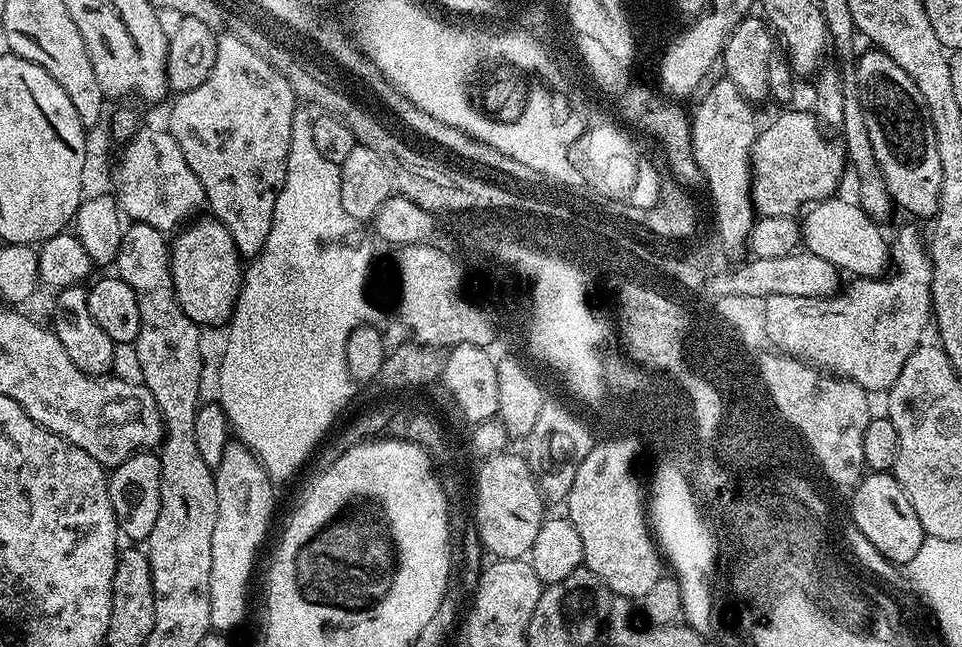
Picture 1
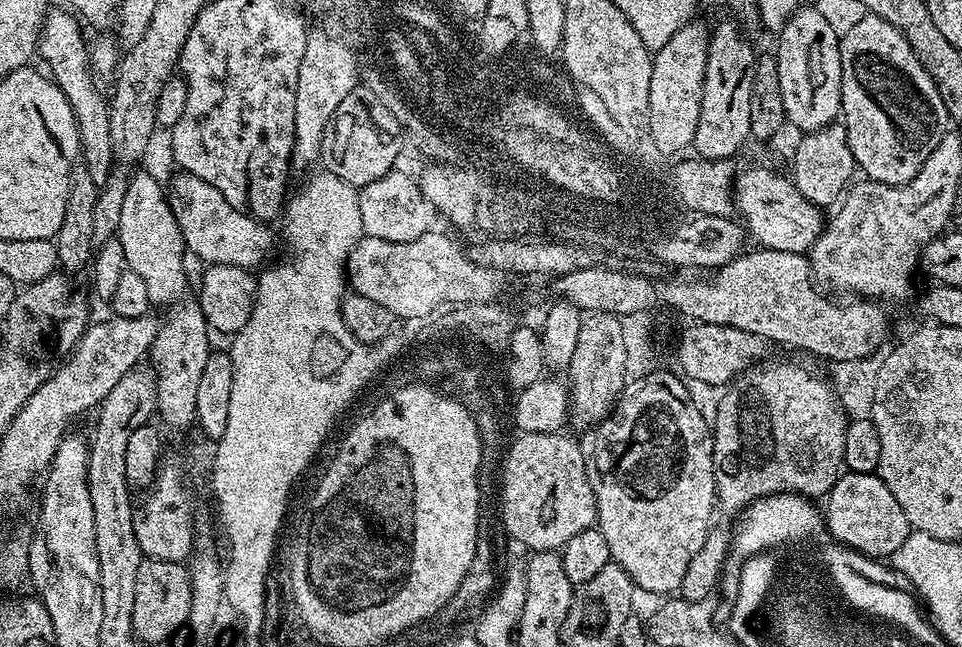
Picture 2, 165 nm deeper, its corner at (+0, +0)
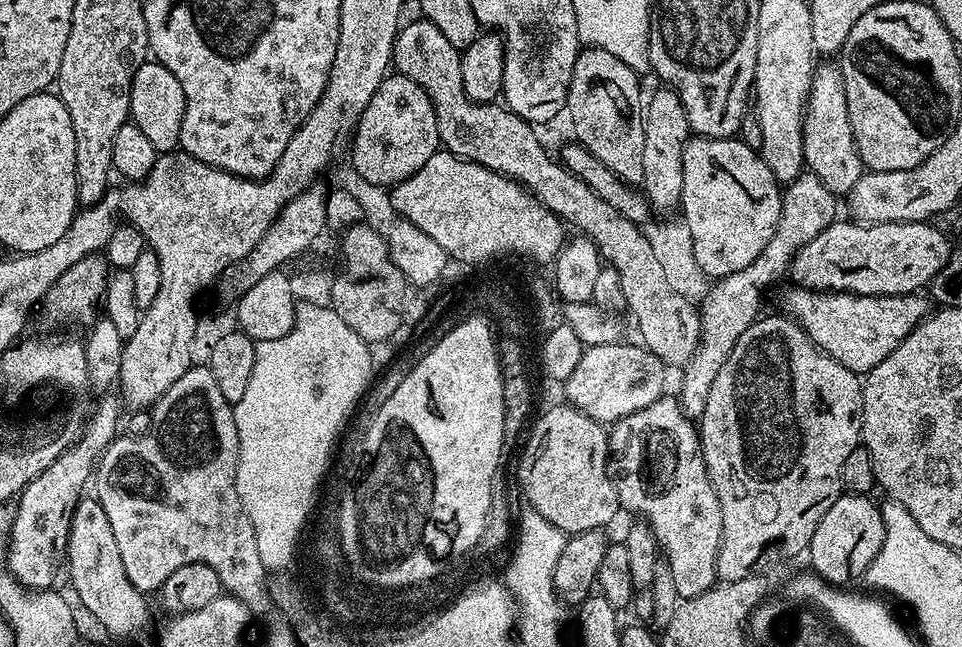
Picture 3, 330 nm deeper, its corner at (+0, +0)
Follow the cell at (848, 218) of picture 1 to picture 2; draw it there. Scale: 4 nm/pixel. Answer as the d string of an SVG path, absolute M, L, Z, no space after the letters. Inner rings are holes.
M768 168L737 171L734 181L734 208L744 215L743 227L761 248L807 253L822 231L821 209L802 198L787 175L779 176Z

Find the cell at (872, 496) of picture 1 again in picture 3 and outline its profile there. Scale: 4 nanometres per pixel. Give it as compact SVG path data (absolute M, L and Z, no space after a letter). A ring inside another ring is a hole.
M842 494L836 499L834 506L830 506L830 510L826 510L822 522L818 522L818 530L814 530L814 538L808 544L806 556L807 559L812 559L811 571L817 572L826 582L837 586L851 585L848 583L858 579L859 576L861 579L867 573L870 562L874 562L874 558L878 558L878 550L882 550L886 530L882 522L880 504L872 501L872 498L868 494Z

